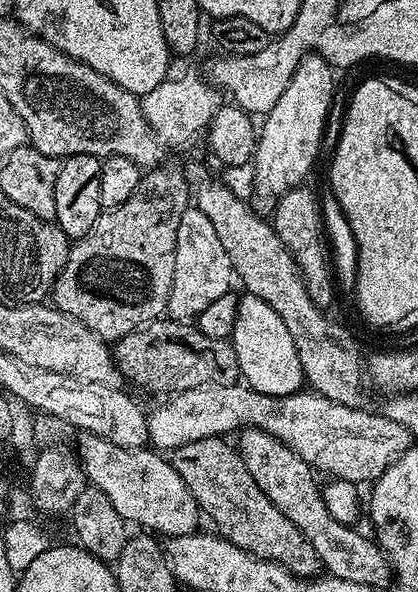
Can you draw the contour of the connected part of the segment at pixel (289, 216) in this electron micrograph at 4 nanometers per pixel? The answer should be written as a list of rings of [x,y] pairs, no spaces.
[[[309,186],[292,188],[277,199],[272,209],[271,223],[275,234],[287,246],[301,271],[305,289],[316,304],[328,306],[333,300],[333,268],[329,265],[329,244],[325,241],[325,220],[321,217],[321,204]]]

